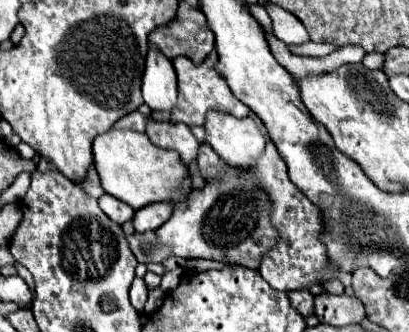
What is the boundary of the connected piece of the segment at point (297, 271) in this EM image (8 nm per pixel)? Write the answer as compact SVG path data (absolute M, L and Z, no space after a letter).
M273 142L265 146L265 150L253 168L239 168L239 174L249 172L257 178L263 190L271 200L271 224L277 228L279 238L277 244L263 256L259 272L261 276L275 288L283 292L307 290L313 284L323 284L327 280L337 278L339 266L327 258L327 248L321 242L323 232L323 214L321 210L289 180L287 166L279 156Z

